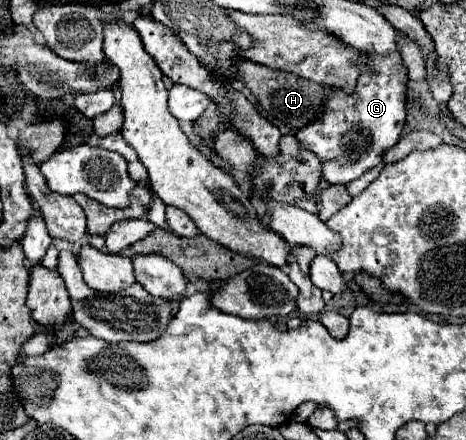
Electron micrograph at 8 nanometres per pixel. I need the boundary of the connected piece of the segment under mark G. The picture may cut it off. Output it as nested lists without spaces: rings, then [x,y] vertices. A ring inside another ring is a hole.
[[[360,52],[368,62],[360,64],[362,76],[356,86],[356,92],[352,96],[346,96],[342,90],[332,90],[334,96],[330,96],[330,112],[322,112],[320,120],[314,124],[302,128],[298,132],[298,140],[306,144],[324,164],[324,180],[328,184],[348,184],[356,178],[360,178],[364,172],[370,168],[378,166],[382,162],[382,156],[386,154],[388,148],[392,148],[406,122],[406,94],[408,94],[408,76],[402,60],[398,56],[370,56],[368,52]]]

